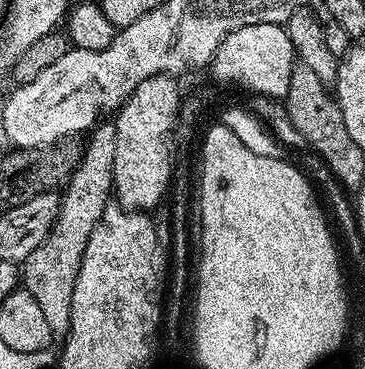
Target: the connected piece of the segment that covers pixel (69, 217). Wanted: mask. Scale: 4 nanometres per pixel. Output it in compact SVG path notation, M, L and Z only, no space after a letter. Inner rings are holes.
M102 122L89 133L90 141L85 141L82 150L82 161L61 189L58 202L58 213L54 219L50 233L44 238L36 250L28 254L26 260L20 264L21 287L36 298L36 303L48 321L48 330L51 337L62 338L69 333L70 319L72 318L72 290L76 290L76 274L80 274L80 262L84 258L84 246L88 246L88 238L98 221L102 219L104 210L111 201L114 191L114 155L116 154L116 130L113 123Z

